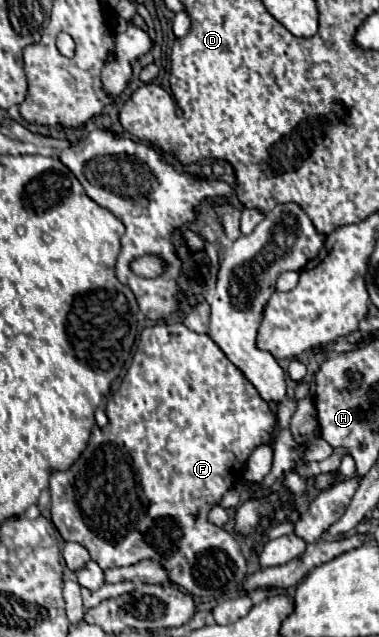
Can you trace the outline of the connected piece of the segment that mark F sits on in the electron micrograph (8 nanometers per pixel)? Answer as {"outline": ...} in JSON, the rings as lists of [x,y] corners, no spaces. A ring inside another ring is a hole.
{"outline":[[[167,324],[167,326],[151,326],[145,328],[141,332],[139,338],[139,346],[137,352],[133,356],[133,362],[125,374],[125,378],[121,380],[121,386],[117,392],[111,392],[107,396],[107,406],[105,406],[105,414],[109,418],[109,424],[103,426],[99,430],[99,434],[93,434],[87,448],[83,450],[81,458],[65,472],[53,472],[49,482],[49,492],[51,492],[51,520],[57,526],[59,534],[65,540],[77,542],[81,546],[85,546],[91,554],[91,558],[103,566],[103,570],[107,568],[115,568],[115,566],[131,566],[137,564],[145,558],[151,560],[159,560],[163,562],[163,566],[167,566],[167,570],[171,570],[171,582],[175,582],[177,586],[181,586],[185,592],[189,592],[191,596],[225,596],[229,592],[233,592],[233,588],[237,588],[243,580],[245,580],[245,572],[247,572],[247,562],[241,554],[241,548],[235,540],[233,534],[225,532],[223,528],[215,526],[209,522],[207,514],[213,506],[217,506],[223,498],[223,494],[227,490],[231,490],[239,478],[241,478],[241,470],[249,458],[249,454],[269,442],[269,434],[273,430],[275,418],[267,406],[267,402],[259,396],[259,392],[255,390],[255,386],[245,378],[245,374],[223,354],[223,350],[207,336],[207,334],[197,334],[193,330],[189,330],[183,324]]]}

